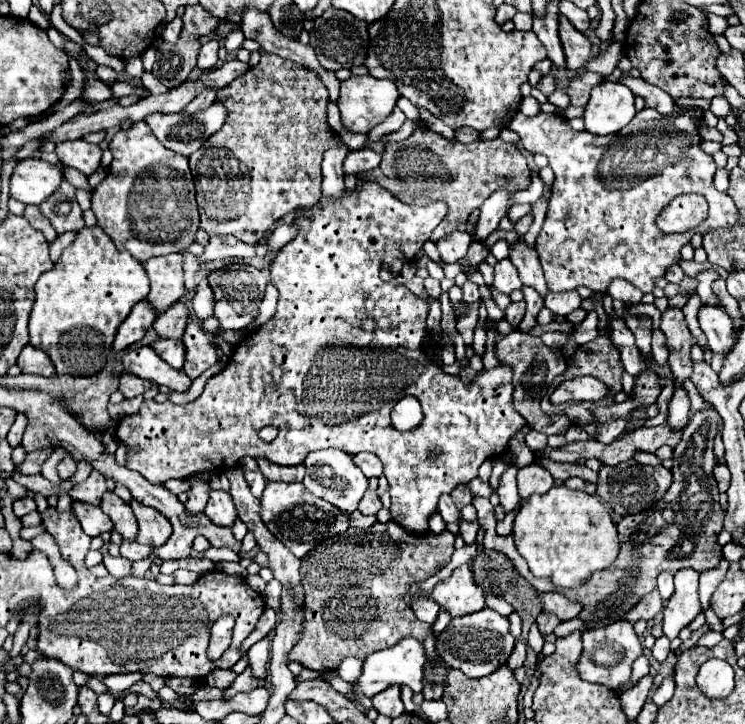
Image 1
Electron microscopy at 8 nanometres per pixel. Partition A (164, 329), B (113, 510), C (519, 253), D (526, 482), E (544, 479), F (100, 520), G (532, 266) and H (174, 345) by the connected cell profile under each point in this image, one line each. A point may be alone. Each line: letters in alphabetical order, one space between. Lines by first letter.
A
B
C G
D E
F
H

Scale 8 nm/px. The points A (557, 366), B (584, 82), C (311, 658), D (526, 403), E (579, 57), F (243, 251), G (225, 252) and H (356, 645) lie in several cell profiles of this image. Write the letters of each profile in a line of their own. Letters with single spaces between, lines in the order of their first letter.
A D
B
C H
E
F G

